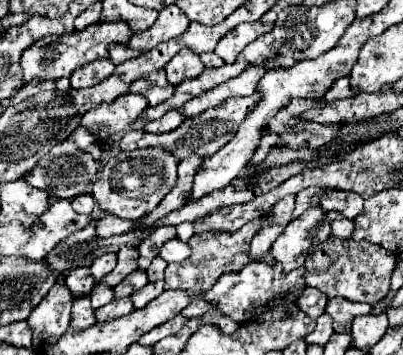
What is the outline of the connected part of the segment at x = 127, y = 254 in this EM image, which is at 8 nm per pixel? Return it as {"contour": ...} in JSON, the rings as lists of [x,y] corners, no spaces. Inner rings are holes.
{"contour":[[[122,246],[118,250],[118,264],[116,268],[112,270],[112,274],[108,274],[108,278],[102,278],[100,282],[96,284],[106,284],[110,288],[114,288],[116,284],[122,282],[124,276],[128,276],[130,272],[134,272],[138,266],[136,266],[136,258],[138,258],[138,250],[132,248],[132,246]]]}

